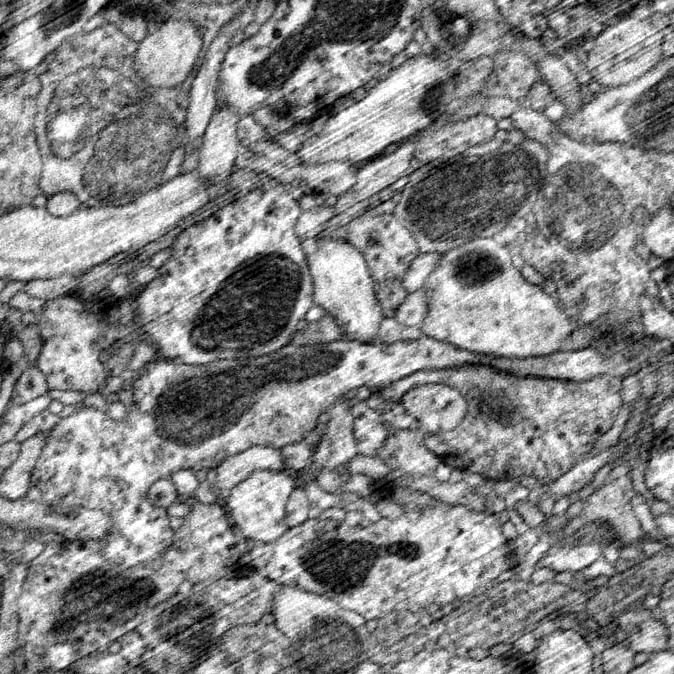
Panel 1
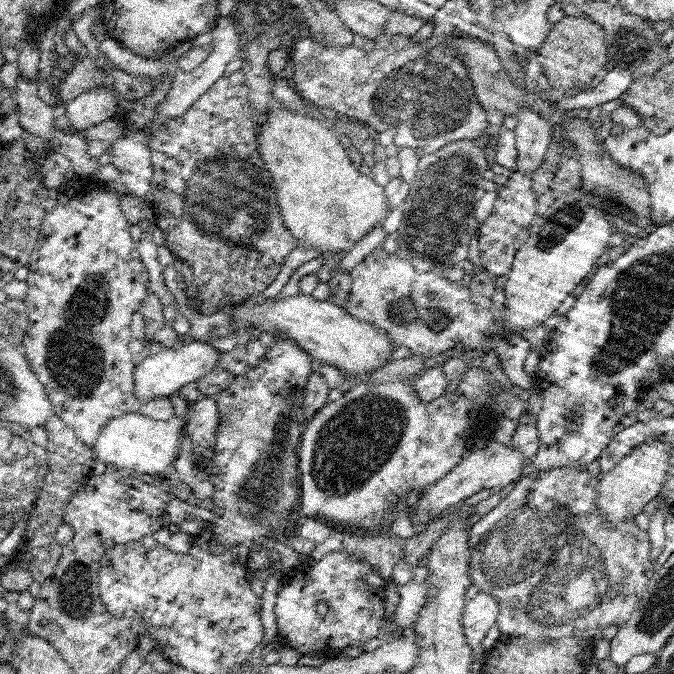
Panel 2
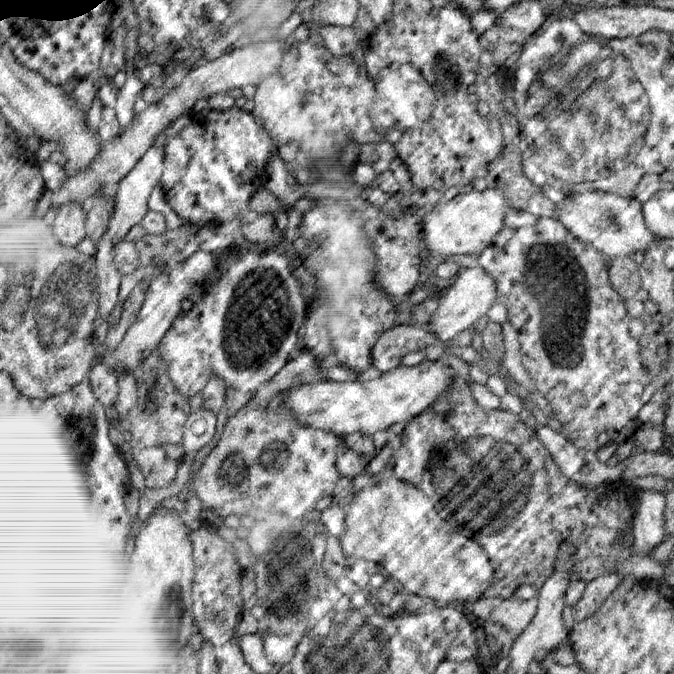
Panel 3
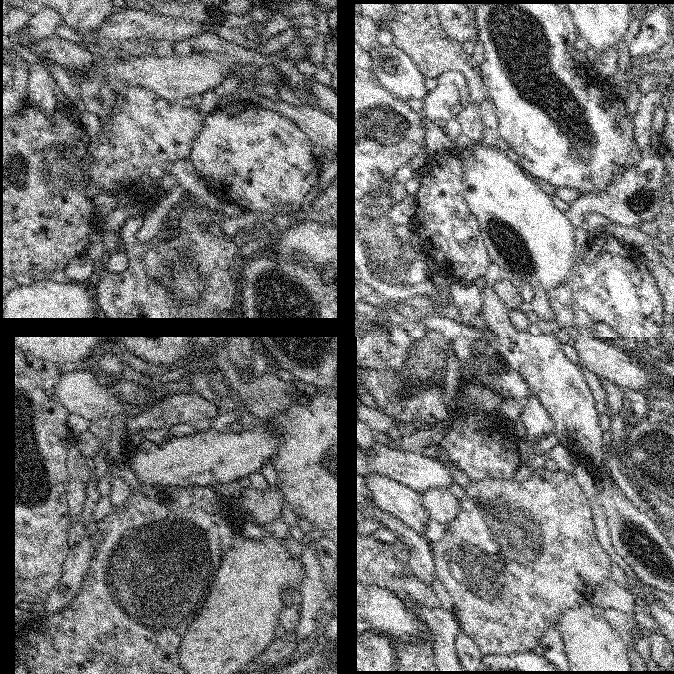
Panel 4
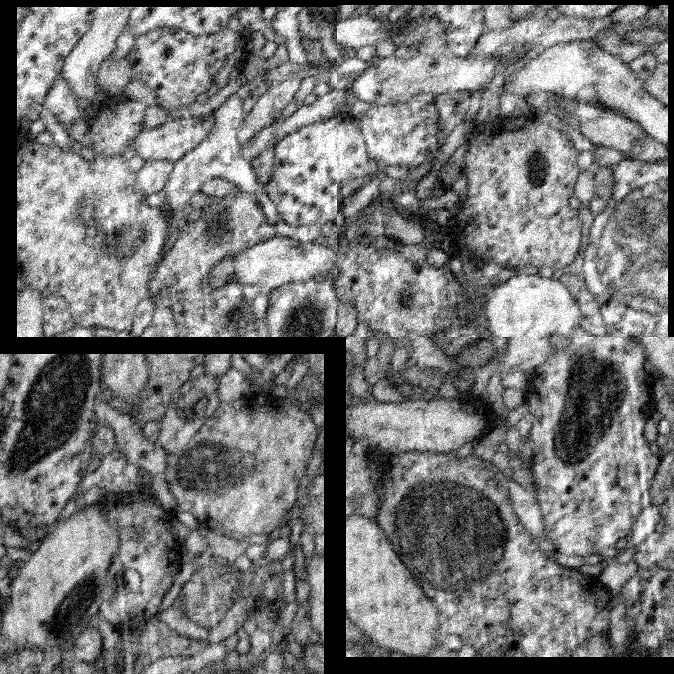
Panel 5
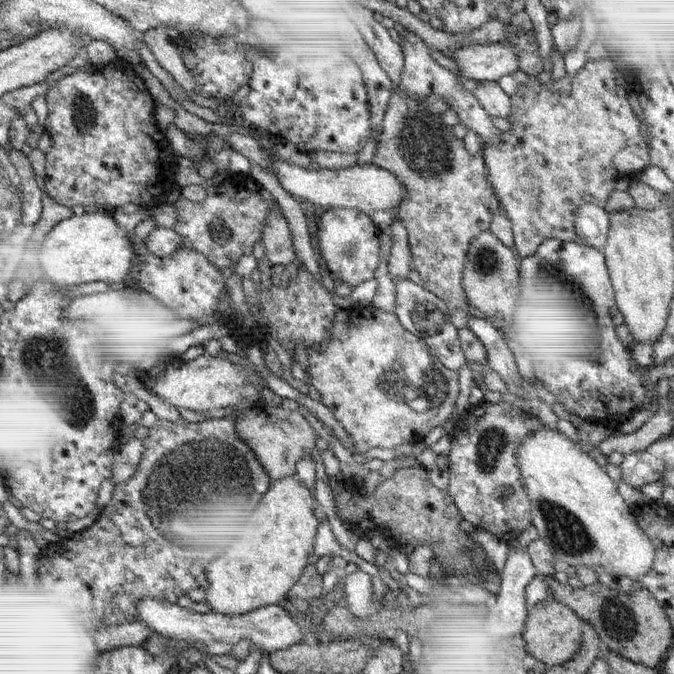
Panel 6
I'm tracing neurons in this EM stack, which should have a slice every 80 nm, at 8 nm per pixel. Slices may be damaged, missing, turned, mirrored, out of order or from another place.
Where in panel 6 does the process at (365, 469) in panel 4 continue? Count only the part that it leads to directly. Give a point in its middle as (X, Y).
(489, 62)

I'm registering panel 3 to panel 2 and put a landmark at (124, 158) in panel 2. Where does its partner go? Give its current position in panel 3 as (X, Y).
(591, 476)

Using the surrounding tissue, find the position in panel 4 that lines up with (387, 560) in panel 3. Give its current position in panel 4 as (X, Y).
(279, 603)

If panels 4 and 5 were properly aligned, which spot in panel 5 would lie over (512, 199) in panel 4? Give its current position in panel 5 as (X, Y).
(76, 547)

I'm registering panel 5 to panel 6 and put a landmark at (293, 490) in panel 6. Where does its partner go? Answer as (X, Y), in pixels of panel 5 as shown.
(356, 537)

